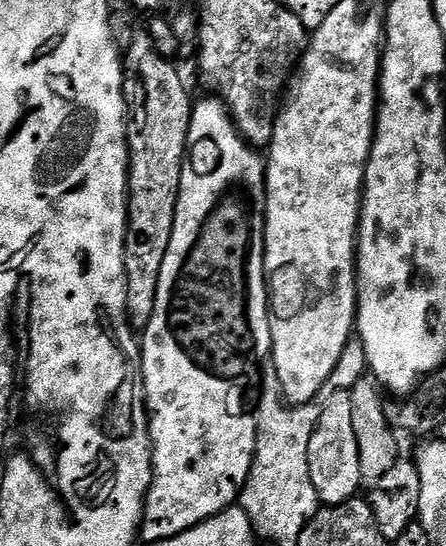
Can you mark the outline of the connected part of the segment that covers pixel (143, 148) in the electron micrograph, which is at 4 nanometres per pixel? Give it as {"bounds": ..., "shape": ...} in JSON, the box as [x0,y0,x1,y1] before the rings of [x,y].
{"bounds":[122,31,192,330],"shape":[[[135,31],[130,47],[124,52],[124,79],[122,93],[126,95],[126,147],[130,151],[130,179],[126,205],[126,245],[124,270],[126,271],[126,319],[134,330],[144,330],[156,306],[156,286],[160,282],[160,266],[168,254],[172,226],[176,222],[176,202],[180,190],[182,164],[186,160],[186,139],[190,133],[192,99],[186,93],[182,80],[169,59],[158,55],[149,31]]]}

